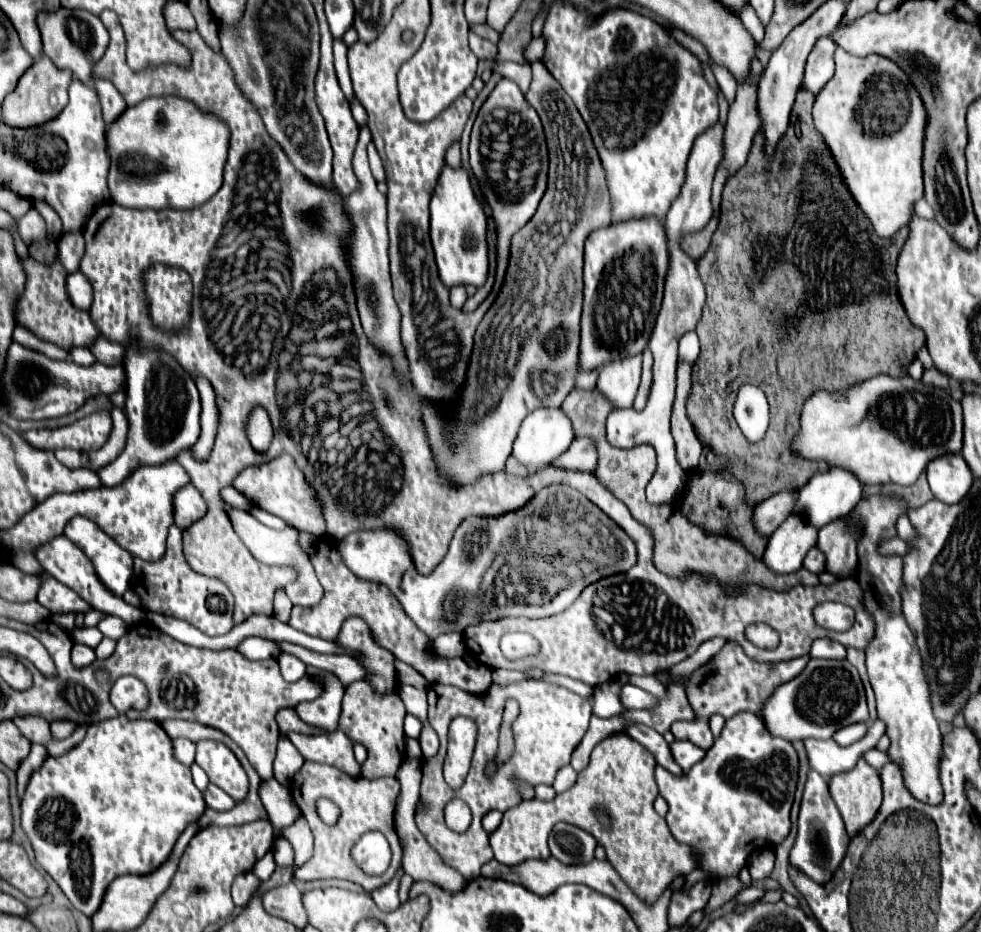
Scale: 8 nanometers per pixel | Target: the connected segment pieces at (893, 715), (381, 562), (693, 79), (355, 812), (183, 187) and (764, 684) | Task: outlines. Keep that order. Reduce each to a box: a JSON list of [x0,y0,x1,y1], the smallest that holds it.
[[844,495,942,805],[336,515,636,639],[542,3,718,223],[290,763,402,891],[106,97,228,209],[672,641,810,751]]

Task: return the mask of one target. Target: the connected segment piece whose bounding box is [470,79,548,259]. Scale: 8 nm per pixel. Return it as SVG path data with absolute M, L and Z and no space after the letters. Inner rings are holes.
M510 79L498 81L498 85L494 87L494 91L486 99L486 103L482 105L482 109L474 121L472 139L470 139L470 167L472 167L474 177L480 183L480 191L484 195L486 203L492 209L492 219L496 223L496 247L502 247L502 251L498 251L498 259L506 259L508 247L510 247L510 237L520 227L524 227L528 223L528 219L536 213L536 207L546 191L546 173L548 173L548 151L546 151L542 123L540 123L534 107L526 101L520 87ZM494 107L506 109L510 113L518 113L522 119L522 125L526 127L524 135L512 137L510 149L516 149L516 153L512 153L506 159L504 159L504 153L492 151L492 143L486 143L486 135L484 135L486 133L486 119L492 115ZM490 167L502 169L502 173L500 175L490 173L488 171Z

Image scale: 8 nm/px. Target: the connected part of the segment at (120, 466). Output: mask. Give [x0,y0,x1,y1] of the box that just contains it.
[98,349,200,487]

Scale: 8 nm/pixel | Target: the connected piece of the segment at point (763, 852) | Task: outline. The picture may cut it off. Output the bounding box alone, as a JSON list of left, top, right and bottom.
[748,849,774,881]

